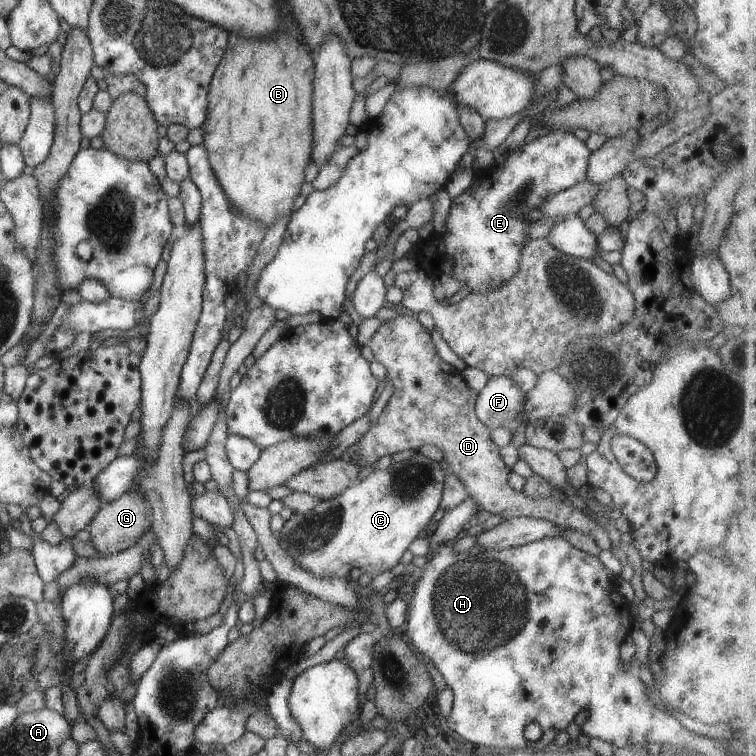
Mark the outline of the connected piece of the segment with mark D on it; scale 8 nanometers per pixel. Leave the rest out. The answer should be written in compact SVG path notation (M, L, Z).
M415 314L396 315L382 321L367 347L373 359L387 371L387 380L393 390L375 423L371 423L365 434L356 440L357 466L369 466L385 454L410 449L418 451L421 446L435 444L450 466L447 472L463 482L467 496L473 498L480 510L502 516L502 520L513 517L546 520L590 536L599 550L611 550L608 532L576 500L570 497L554 500L551 496L527 498L523 492L515 492L508 486L509 470L499 458L499 447L489 439L490 430L475 416L477 392L464 383L456 368L439 358L429 330L419 324Z

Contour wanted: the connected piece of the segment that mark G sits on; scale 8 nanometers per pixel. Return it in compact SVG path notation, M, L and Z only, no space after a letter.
M125 491L112 502L103 503L86 528L97 554L105 556L133 546L139 540L139 536L150 528L150 520L150 508L142 493Z

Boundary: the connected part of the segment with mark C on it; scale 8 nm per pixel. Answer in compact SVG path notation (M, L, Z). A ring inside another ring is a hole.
M415 452L410 458L392 463L385 469L372 471L354 485L343 489L337 496L320 500L303 514L292 512L277 533L276 541L297 566L315 576L335 576L348 580L359 573L377 576L391 570L411 541L427 526L433 512L439 507L445 473L433 460Z

